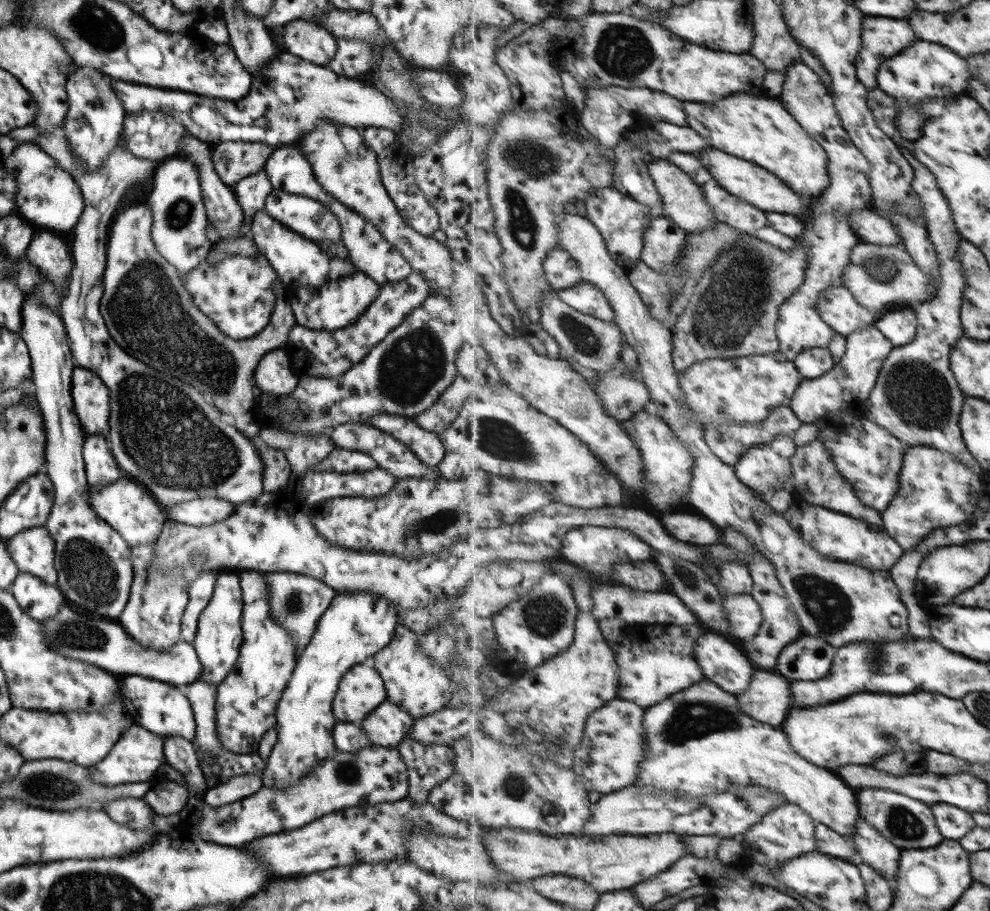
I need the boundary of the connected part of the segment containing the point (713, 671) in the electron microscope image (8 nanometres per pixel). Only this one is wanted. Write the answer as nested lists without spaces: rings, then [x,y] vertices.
[[[707,632],[696,642],[696,654],[707,679],[738,695],[751,685],[757,667],[719,632]]]

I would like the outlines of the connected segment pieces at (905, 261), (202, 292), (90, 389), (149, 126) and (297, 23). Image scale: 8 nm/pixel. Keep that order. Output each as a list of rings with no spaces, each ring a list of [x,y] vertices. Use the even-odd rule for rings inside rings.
[[[860,242],[852,254],[853,264],[845,272],[843,287],[857,296],[861,306],[880,312],[885,306],[901,306],[918,309],[933,300],[933,292],[938,290],[937,283],[917,267],[913,256],[901,246],[883,246]]]
[[[261,254],[223,257],[214,266],[207,264],[204,259],[186,277],[179,276],[179,279],[201,314],[209,318],[213,326],[231,340],[245,340],[256,336],[268,324],[275,304],[273,285],[278,278]]]
[[[81,367],[71,371],[73,410],[85,434],[106,436],[108,432],[109,392],[93,372]]]
[[[159,111],[126,113],[121,138],[137,158],[162,162],[175,156],[180,138],[187,133],[177,118]]]
[[[290,20],[283,25],[283,51],[317,66],[325,66],[333,59],[335,37],[323,27],[307,20]]]

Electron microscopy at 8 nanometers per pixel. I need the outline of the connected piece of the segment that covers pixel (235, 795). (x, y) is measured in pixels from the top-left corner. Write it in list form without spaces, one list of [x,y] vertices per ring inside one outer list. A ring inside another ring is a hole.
[[[247,774],[235,776],[225,783],[206,789],[203,792],[203,804],[209,807],[229,805],[257,792],[262,786],[262,775]]]

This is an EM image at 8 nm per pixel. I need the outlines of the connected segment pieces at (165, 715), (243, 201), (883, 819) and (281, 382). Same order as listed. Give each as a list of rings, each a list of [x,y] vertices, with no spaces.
[[[123,674],[119,676],[119,681],[121,682],[120,700],[135,724],[141,725],[151,734],[157,734],[161,738],[181,736],[187,739],[187,742],[194,744],[193,713],[189,701],[185,698],[183,688],[139,675]]]
[[[262,168],[255,174],[241,178],[230,187],[243,213],[238,236],[247,237],[250,234],[251,219],[258,210],[264,207],[266,196],[272,191],[272,186]]]
[[[865,788],[858,793],[860,815],[867,819],[885,838],[904,849],[925,849],[940,845],[946,838],[935,824],[935,816],[927,803],[899,791],[885,788]]]
[[[282,347],[266,352],[252,374],[253,386],[275,396],[289,395],[297,386],[299,378],[291,372],[288,351]]]

